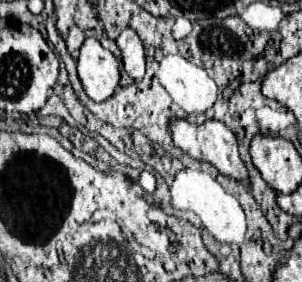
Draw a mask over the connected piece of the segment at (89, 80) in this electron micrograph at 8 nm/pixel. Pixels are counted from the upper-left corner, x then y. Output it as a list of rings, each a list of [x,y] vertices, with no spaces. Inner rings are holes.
[[[85,39],[77,59],[77,73],[93,101],[109,99],[119,87],[121,79],[119,61],[97,39]]]

